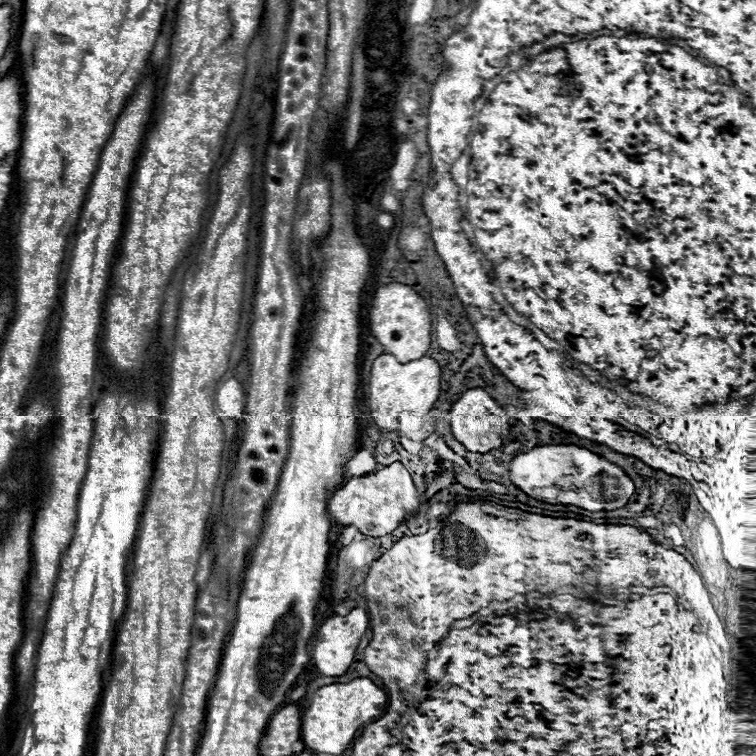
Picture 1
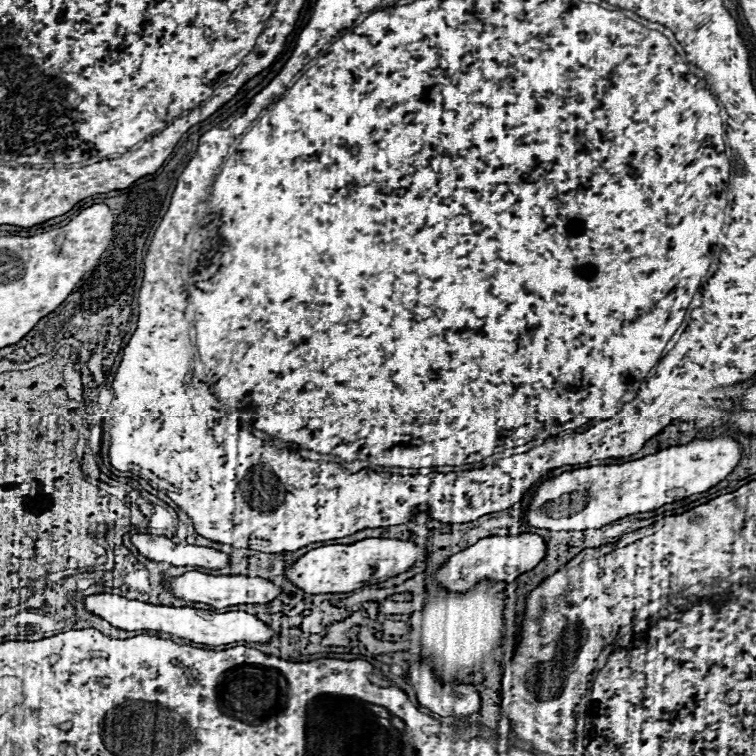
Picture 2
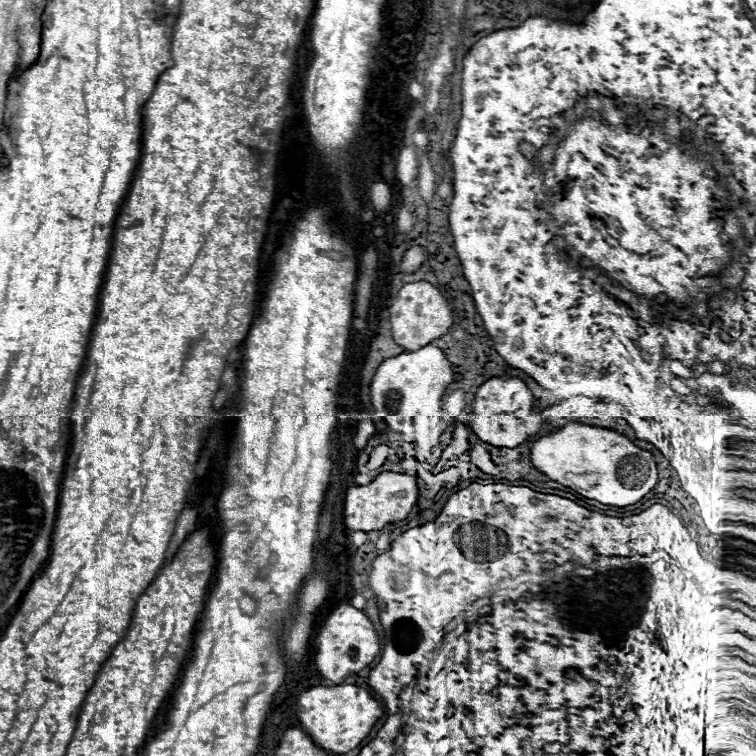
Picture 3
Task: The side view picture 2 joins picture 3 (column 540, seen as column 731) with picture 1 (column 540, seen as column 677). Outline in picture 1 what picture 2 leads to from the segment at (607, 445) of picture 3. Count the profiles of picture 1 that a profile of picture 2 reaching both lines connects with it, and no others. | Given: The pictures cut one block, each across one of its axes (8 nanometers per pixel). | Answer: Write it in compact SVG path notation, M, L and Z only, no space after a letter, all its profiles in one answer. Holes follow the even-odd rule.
M574 444L536 446L526 454L518 454L510 464L510 480L530 498L536 498L546 504L576 506L588 512L622 508L634 494L634 482L622 472L622 468Z

